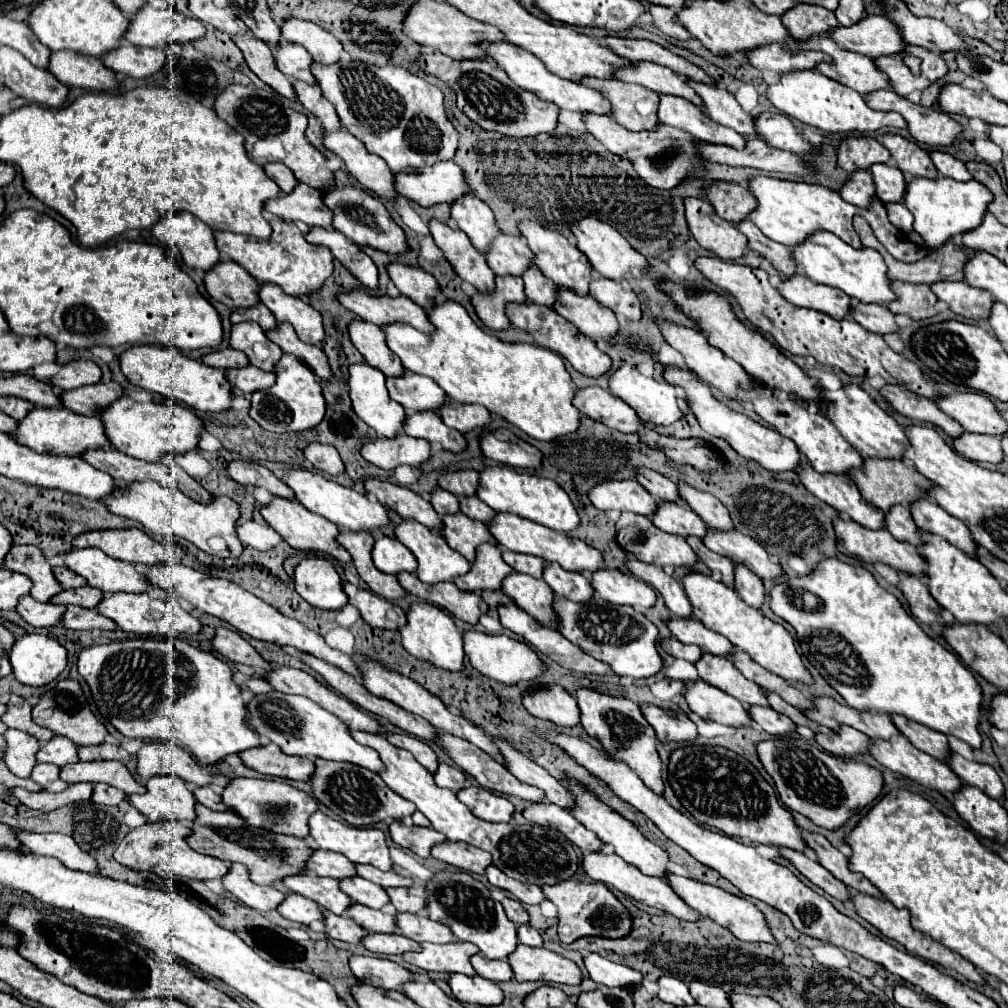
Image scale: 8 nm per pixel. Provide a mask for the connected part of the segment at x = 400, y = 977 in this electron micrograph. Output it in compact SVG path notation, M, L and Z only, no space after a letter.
M352 956L350 968L354 976L364 982L372 984L382 990L398 990L402 992L402 986L406 982L414 980L414 974L406 970L404 966L398 966L384 958L366 958L366 956Z

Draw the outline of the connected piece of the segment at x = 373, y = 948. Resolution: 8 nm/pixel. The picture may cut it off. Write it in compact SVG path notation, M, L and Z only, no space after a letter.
M368 934L362 940L362 944L364 948L376 954L398 954L398 956L402 956L404 952L416 952L416 948L420 948L418 942L408 940L402 934Z

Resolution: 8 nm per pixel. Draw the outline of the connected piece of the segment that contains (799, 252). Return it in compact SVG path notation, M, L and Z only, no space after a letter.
M816 232L804 244L792 248L792 252L794 260L798 262L798 272L802 272L804 276L808 276L818 284L838 288L846 292L850 298L856 298L864 304L888 304L896 300L896 294L890 286L892 280L886 274L886 264L882 256L872 248L856 250L844 244L832 232Z

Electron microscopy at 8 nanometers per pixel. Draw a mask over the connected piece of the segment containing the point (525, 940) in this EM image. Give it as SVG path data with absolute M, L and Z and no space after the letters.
M528 924L518 928L518 940L520 940L522 944L526 944L526 946L532 946L532 948L542 946L542 936L540 936L532 926L528 926Z

